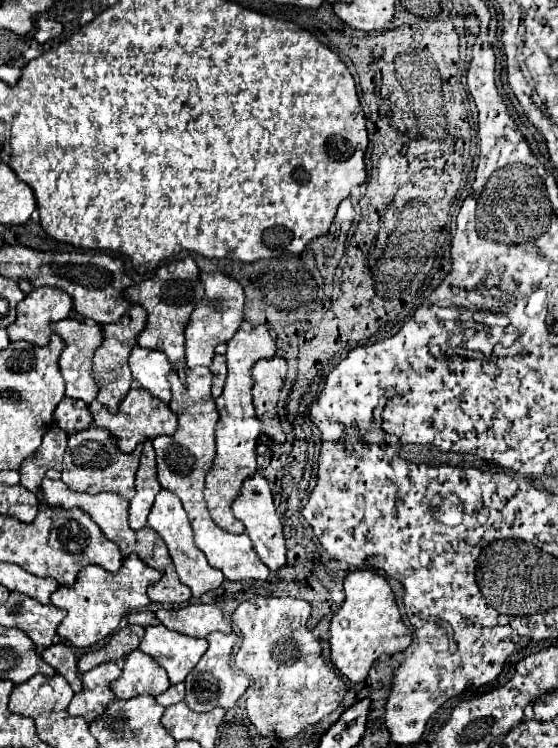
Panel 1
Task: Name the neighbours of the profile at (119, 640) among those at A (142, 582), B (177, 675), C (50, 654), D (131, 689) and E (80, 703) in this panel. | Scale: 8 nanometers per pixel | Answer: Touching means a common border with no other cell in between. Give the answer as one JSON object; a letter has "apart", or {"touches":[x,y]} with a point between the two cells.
{"A":{"touches":[107,638]},"B":{"touches":[141,638]},"C":{"touches":[77,666]},"D":{"touches":[128,653]},"E":{"touches":[99,664]}}

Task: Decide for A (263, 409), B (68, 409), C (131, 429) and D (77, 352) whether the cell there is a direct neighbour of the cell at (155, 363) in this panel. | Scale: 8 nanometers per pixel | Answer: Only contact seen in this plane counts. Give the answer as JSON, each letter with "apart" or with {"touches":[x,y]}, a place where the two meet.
{"A":"apart","B":"apart","C":{"touches":[153,395]},"D":"apart"}

